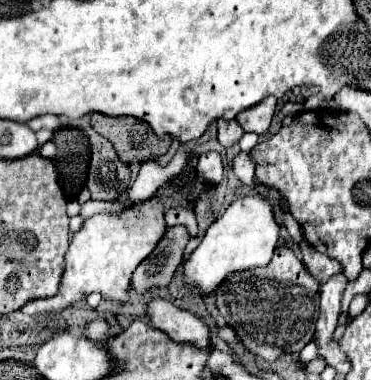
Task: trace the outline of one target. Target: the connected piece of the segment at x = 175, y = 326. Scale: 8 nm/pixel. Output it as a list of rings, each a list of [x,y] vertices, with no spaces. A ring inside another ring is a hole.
[[[155,296],[149,300],[147,318],[151,326],[167,332],[175,342],[193,342],[199,348],[205,348],[211,344],[209,330],[203,324],[203,320],[199,320],[187,310],[177,308],[175,304],[171,304],[161,296]]]

